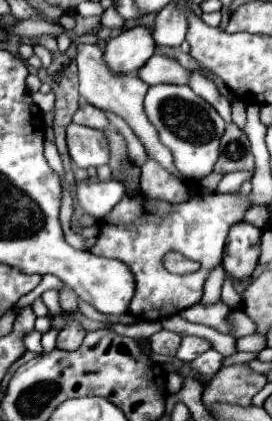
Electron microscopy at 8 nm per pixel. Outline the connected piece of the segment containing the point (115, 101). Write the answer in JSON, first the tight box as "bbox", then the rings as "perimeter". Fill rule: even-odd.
{"bbox":[76,44,184,180],"perimeter":[[[80,44],[78,46],[78,56],[76,56],[76,62],[78,62],[78,72],[80,72],[80,102],[86,102],[96,106],[96,108],[102,108],[102,110],[112,110],[116,112],[118,116],[122,116],[130,128],[134,130],[134,134],[140,138],[140,142],[144,144],[146,152],[158,160],[170,174],[178,176],[180,180],[184,180],[178,172],[176,172],[176,166],[172,162],[172,154],[168,152],[168,148],[164,148],[164,144],[160,144],[158,136],[156,136],[156,128],[152,128],[146,112],[144,112],[144,96],[146,96],[146,90],[148,90],[148,84],[144,84],[138,76],[132,76],[132,74],[120,74],[120,72],[112,72],[108,68],[108,64],[104,62],[102,58],[102,48],[98,48],[96,44]]]}

